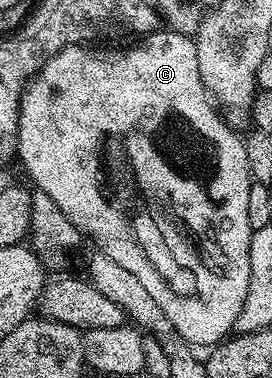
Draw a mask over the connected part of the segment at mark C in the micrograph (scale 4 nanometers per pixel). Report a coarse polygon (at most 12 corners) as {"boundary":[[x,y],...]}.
{"boundary":[[191,35],[61,49],[17,155],[186,343],[249,290]]}

